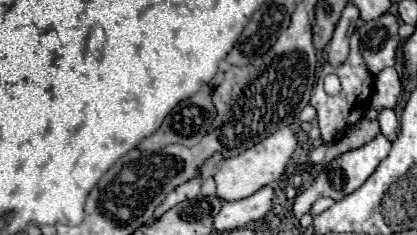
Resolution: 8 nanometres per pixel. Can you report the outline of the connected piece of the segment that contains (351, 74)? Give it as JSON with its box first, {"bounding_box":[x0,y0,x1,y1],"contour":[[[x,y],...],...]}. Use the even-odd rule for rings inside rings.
{"bounding_box":[310,32,374,144],"contour":[[[354,32],[350,36],[350,56],[348,60],[342,64],[342,66],[330,66],[326,64],[322,68],[322,74],[318,76],[316,84],[314,84],[314,94],[312,94],[312,100],[310,104],[318,110],[318,124],[320,124],[320,132],[322,132],[322,140],[324,144],[330,142],[330,140],[336,140],[340,138],[344,132],[348,132],[358,120],[362,120],[364,116],[364,110],[366,106],[370,106],[370,98],[372,98],[372,90],[374,90],[374,76],[370,74],[370,70],[366,68],[366,60],[362,58],[360,54],[360,48],[358,48],[358,32]],[[326,74],[336,74],[342,82],[342,92],[338,96],[328,96],[322,88],[322,80]]]}

